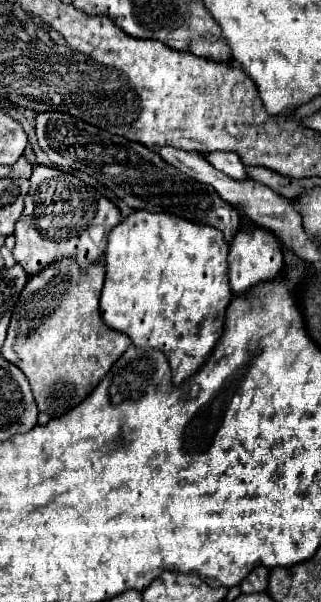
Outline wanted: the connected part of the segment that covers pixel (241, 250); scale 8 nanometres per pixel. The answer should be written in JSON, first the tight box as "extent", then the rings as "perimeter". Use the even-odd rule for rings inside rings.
{"extent":[229,229,283,297],"perimeter":[[[255,229],[251,233],[241,233],[235,239],[235,245],[231,245],[229,251],[229,285],[235,297],[243,297],[251,287],[259,283],[271,283],[275,277],[281,277],[281,267],[283,267],[283,255],[279,253],[279,245],[263,233],[263,229]]]}

